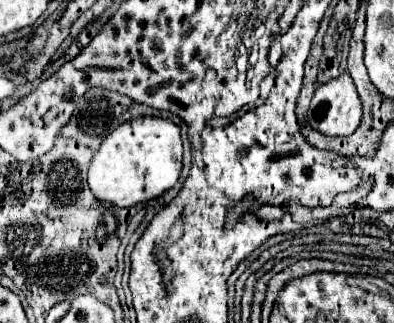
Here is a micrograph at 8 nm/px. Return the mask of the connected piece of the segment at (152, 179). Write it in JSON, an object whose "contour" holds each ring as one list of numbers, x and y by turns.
{"contour":[[137,117,121,123,105,137,93,161,89,163,89,189,99,201,117,207,151,201,169,191,181,175,183,145,179,127,163,117]]}

